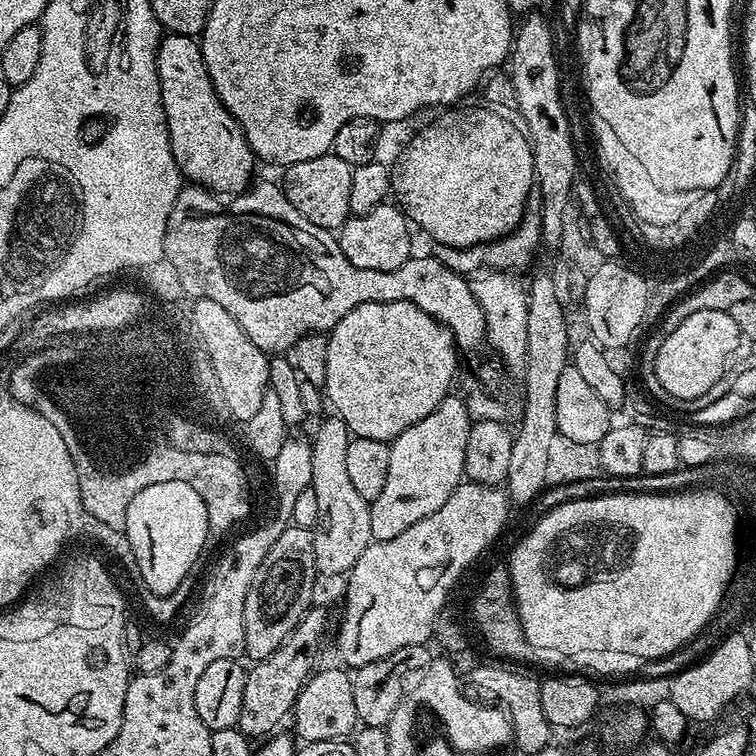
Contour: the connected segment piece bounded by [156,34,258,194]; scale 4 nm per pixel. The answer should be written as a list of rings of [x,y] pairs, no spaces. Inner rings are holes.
[[[165,35],[156,51],[156,69],[160,83],[160,101],[166,114],[170,150],[174,154],[174,162],[180,168],[181,177],[217,194],[239,194],[245,191],[253,183],[252,171],[258,165],[258,157],[246,142],[236,119],[229,114],[226,106],[222,106],[214,90],[214,82],[210,82],[199,43],[190,36]]]

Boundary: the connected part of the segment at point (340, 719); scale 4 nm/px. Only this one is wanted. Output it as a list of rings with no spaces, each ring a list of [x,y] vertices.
[[[321,667],[313,671],[292,707],[290,723],[296,727],[295,735],[297,737],[300,735],[304,744],[343,740],[357,731],[358,710],[354,707],[354,686],[351,675],[343,667],[335,667],[324,669]]]

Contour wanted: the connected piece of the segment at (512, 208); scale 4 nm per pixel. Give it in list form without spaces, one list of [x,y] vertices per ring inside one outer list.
[[[476,108],[473,112],[452,112],[456,110],[448,110],[445,114],[437,115],[436,121],[434,123],[426,126],[417,136],[414,138],[412,142],[407,146],[405,152],[401,154],[401,157],[395,162],[394,167],[391,169],[392,174],[392,190],[391,195],[394,197],[395,203],[398,205],[401,212],[404,213],[405,216],[408,217],[409,221],[413,225],[420,224],[420,228],[425,232],[426,235],[429,236],[429,241],[435,242],[437,244],[445,244],[446,246],[454,246],[455,248],[474,248],[481,244],[491,244],[495,241],[504,239],[505,236],[512,235],[515,232],[516,227],[520,224],[520,219],[522,218],[522,214],[524,213],[524,207],[526,206],[526,198],[530,194],[530,190],[534,187],[534,181],[536,178],[536,167],[534,166],[534,158],[532,157],[532,145],[525,133],[521,131],[519,127],[515,128],[514,125],[511,124],[508,120],[503,120],[502,117],[499,116],[496,112],[487,112],[484,108]]]

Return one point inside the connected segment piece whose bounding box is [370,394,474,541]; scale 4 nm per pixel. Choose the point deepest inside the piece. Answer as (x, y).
(427, 460)

